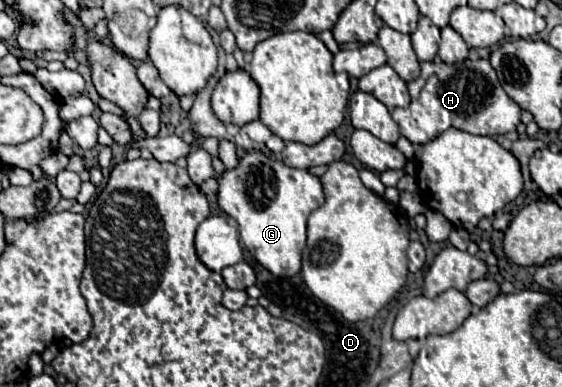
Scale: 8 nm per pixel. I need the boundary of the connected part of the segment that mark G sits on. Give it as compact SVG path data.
M247 152L239 160L237 168L225 170L219 178L221 178L219 180L219 196L217 196L219 198L219 208L237 222L241 242L253 254L253 258L263 268L267 268L273 276L289 278L289 276L299 274L301 272L301 252L305 248L307 218L325 200L321 180L317 176L309 174L307 170L289 168L279 158L273 158L273 156L263 154L263 152Z

